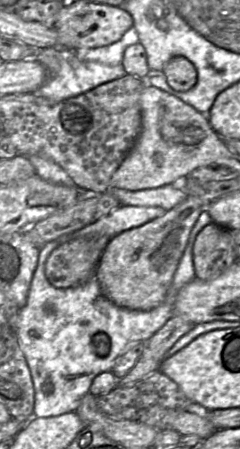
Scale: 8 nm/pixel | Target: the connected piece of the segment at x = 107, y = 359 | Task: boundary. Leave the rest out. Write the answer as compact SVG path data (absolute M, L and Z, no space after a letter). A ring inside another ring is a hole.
M120 205L94 223L50 241L40 248L27 302L19 309L17 316L18 342L30 369L35 390L34 417L58 416L74 412L82 398L90 392L92 382L97 375L111 371L115 360L129 347L137 343L146 343L171 319L178 292L196 278L193 266L193 247L196 238L205 226L212 223L212 219L207 209L200 214L191 230L164 302L149 311L116 306L103 295L95 276L78 287L66 289L53 287L45 276L47 258L60 244L77 238L107 237L111 240L123 231L140 227L165 215L166 212L160 207ZM98 332L107 334L110 339L110 351L105 357L97 356L92 347L92 337Z

